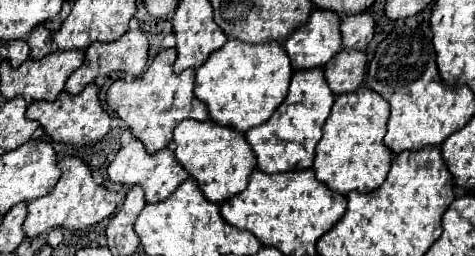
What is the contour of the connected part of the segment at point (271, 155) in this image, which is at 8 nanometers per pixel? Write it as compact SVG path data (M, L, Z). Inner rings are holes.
M322 68L294 72L286 100L274 110L268 122L264 122L262 126L250 128L246 132L246 140L256 152L258 168L266 174L310 168L314 160L316 144L320 142L320 136L322 136L322 126L330 116L332 104L334 104L334 92L330 92L330 86L324 80Z

